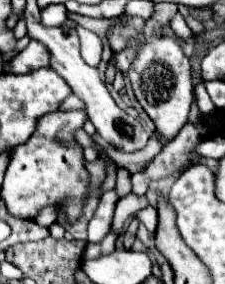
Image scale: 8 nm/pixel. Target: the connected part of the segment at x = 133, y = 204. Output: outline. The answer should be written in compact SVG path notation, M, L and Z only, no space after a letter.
M131 193L131 195L127 195L125 199L121 199L121 201L117 203L115 217L113 217L113 229L115 229L115 233L121 233L125 221L127 221L131 215L135 215L139 209L145 209L145 207L149 207L149 199L147 199L145 195L137 196Z

